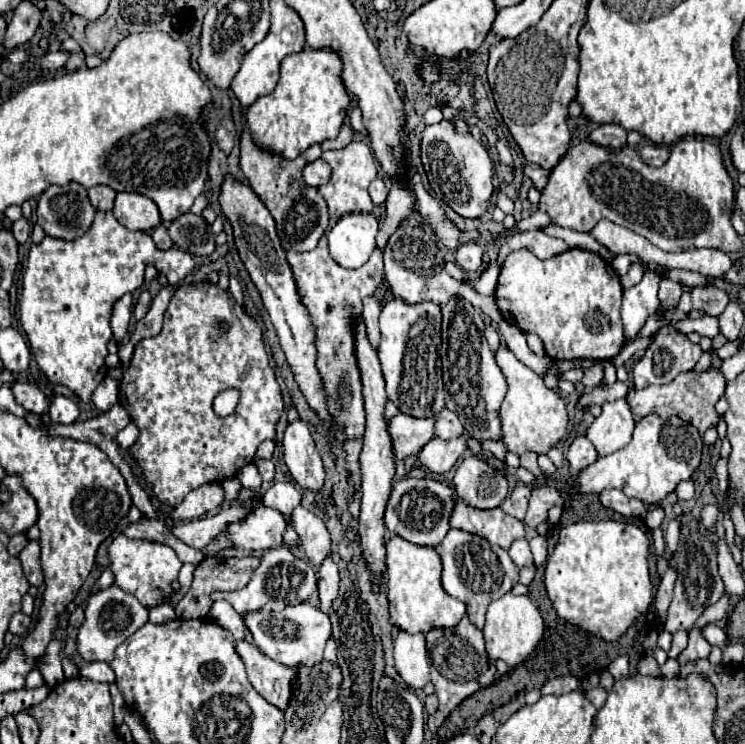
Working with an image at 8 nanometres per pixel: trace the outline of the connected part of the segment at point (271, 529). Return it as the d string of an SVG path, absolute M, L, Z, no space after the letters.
M260 506L252 510L244 520L230 522L224 528L226 538L232 546L246 552L262 552L282 544L284 538L284 516L278 510Z

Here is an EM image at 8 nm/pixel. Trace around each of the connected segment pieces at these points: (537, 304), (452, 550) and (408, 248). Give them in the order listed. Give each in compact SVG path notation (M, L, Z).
M526 248L514 250L500 270L496 288L504 320L522 332L538 334L552 360L612 360L624 346L620 300L620 276L614 276L610 262L582 248L570 248L548 260L538 260Z
M452 528L450 534L438 546L438 554L442 558L442 588L456 600L466 604L466 614L470 622L482 630L486 608L492 600L508 594L518 584L518 566L514 566L512 558L500 546L492 546L486 538Z
M400 226L388 240L384 248L384 272L386 280L392 286L392 294L406 298L406 302L422 302L432 300L438 304L446 304L452 296L460 296L464 300L470 298L472 288L464 288L464 284L456 282L446 270L444 260L438 252L436 240L428 236L422 226Z

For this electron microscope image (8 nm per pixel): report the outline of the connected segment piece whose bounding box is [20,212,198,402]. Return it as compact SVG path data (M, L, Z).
M96 212L92 228L74 242L46 236L40 244L34 244L30 248L28 266L24 274L24 290L20 300L20 322L28 336L34 360L52 384L64 384L70 390L74 390L80 396L80 400L90 402L94 388L106 376L104 358L108 354L106 344L108 340L112 340L112 306L120 296L124 296L126 292L134 292L142 286L146 264L154 264L156 270L168 278L170 284L176 284L186 276L196 274L198 270L196 260L188 252L176 246L170 250L158 250L148 232L132 232L124 228L112 212Z

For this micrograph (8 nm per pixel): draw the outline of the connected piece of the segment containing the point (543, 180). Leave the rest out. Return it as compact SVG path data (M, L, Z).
M524 166L524 174L532 180L534 187L541 191L548 182L550 172L540 167Z

